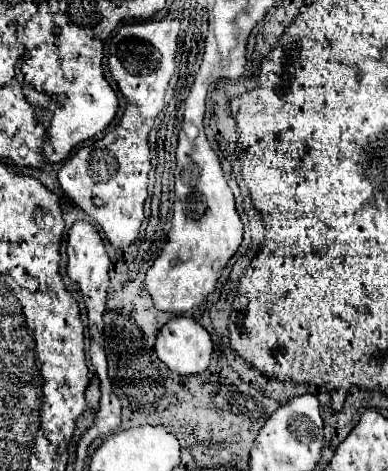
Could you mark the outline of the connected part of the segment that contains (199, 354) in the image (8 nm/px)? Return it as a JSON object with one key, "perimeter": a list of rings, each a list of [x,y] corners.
{"perimeter":[[[173,317],[157,331],[155,353],[171,371],[191,375],[209,367],[213,343],[195,319]]]}

